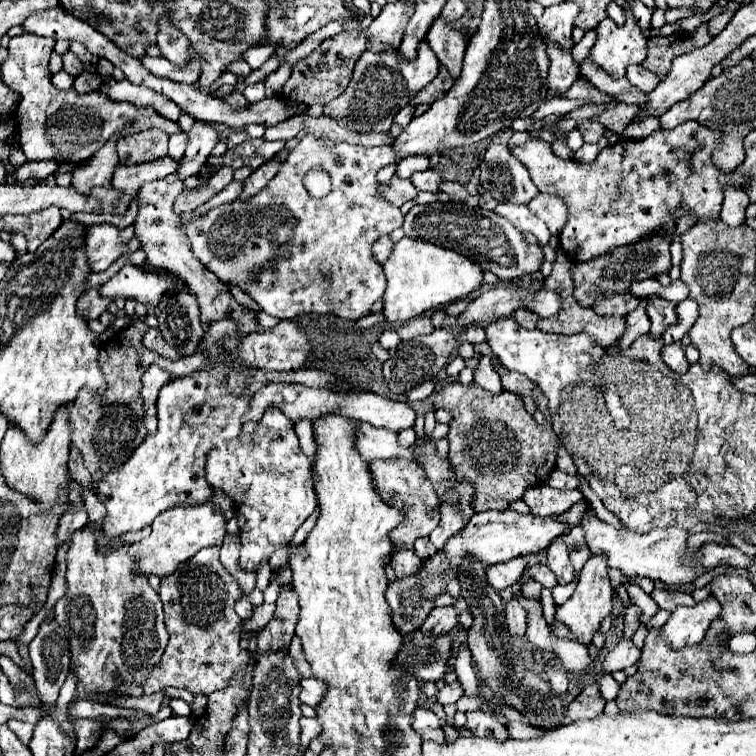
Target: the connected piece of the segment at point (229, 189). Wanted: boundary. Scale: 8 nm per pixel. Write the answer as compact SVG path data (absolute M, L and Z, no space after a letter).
M232 180L222 192L218 192L214 198L210 198L206 204L202 204L200 208L196 208L192 214L194 216L200 216L200 214L206 214L210 208L214 208L214 206L220 206L220 204L224 204L224 202L232 202L232 200L236 200L236 196L240 196L240 192L244 190L244 184L246 184L246 180L242 180L242 182L236 182L236 180Z

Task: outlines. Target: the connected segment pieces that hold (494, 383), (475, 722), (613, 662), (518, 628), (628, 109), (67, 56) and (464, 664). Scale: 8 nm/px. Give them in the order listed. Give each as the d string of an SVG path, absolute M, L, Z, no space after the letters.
M482 356L480 358L480 364L474 372L474 382L478 386L482 386L484 390L492 392L492 394L498 394L502 390L502 384L500 384L500 376L494 372L492 368L492 360L488 356Z
M474 710L474 712L466 712L466 728L474 734L474 736L494 736L498 740L506 740L506 728L494 718L488 716L484 710Z
M622 638L614 650L610 650L610 654L606 656L602 668L604 672L614 672L614 670L624 670L628 666L634 666L640 658L640 648L636 648L632 644L632 640L628 638Z
M510 600L506 604L506 626L510 630L510 634L522 638L528 630L528 624L526 624L526 612L522 608L522 604L518 600Z
M618 104L614 108L608 108L604 114L596 116L594 120L608 126L614 134L620 134L622 128L626 128L630 124L630 120L634 120L638 116L638 112L642 112L642 106L628 106L628 104Z
M67 51L62 55L62 61L64 70L68 72L68 74L72 74L72 76L78 76L78 74L81 74L82 70L84 70L82 62L78 60L78 56L71 51Z
M460 648L456 662L454 662L454 672L458 676L458 682L464 688L464 696L478 696L480 694L478 678L476 678L476 672L472 668L472 656L470 656L468 648Z

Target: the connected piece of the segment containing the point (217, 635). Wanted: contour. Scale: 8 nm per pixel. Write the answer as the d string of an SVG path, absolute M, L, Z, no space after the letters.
M218 546L200 550L188 564L180 564L172 576L164 576L160 580L158 596L164 604L164 622L170 642L160 664L144 680L144 694L176 686L190 690L194 696L208 696L214 690L226 688L236 672L244 672L250 654L240 648L242 618L234 612L234 602L242 596L242 588L220 564Z

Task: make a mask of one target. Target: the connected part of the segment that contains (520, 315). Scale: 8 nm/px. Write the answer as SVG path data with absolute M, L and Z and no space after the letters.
M518 308L512 316L514 316L514 320L516 320L520 326L524 326L524 328L528 328L528 330L534 330L534 328L536 328L536 322L540 320L534 312L530 312L530 310L526 310L526 308Z

